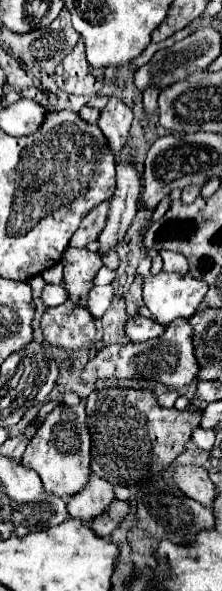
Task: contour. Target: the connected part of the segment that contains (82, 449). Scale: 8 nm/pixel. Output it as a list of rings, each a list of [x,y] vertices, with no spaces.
[[[57,406],[53,408],[47,416],[45,422],[37,428],[33,440],[27,444],[27,450],[21,458],[23,464],[31,466],[37,470],[41,476],[41,482],[47,492],[67,498],[75,494],[75,490],[83,490],[87,484],[87,478],[91,474],[89,470],[89,448],[91,448],[91,438],[85,422],[85,406]]]

